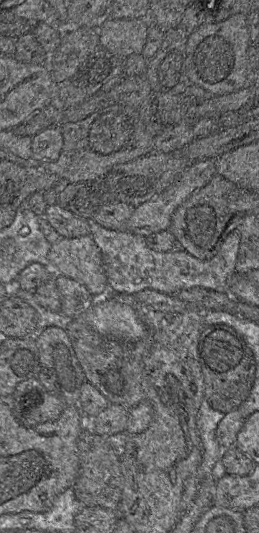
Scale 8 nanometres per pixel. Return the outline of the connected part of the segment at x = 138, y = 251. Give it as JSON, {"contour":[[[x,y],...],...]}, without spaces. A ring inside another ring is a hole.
{"contour":[[[93,223],[91,234],[99,247],[108,279],[108,290],[113,293],[131,294],[143,290],[156,290],[176,295],[183,289],[202,287],[227,292],[231,278],[236,273],[241,242],[239,231],[226,237],[220,251],[210,260],[200,260],[183,249],[158,252],[148,247],[146,238],[128,231],[117,231]]]}

